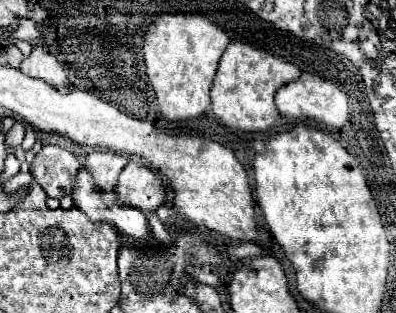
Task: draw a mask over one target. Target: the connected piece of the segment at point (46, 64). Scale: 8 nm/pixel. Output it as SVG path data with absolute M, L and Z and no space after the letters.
M33 47L31 55L27 55L23 61L21 61L21 67L19 67L25 75L29 77L37 77L37 79L43 79L45 83L53 85L53 87L63 87L67 85L67 75L61 67L61 63L55 59L55 55L47 53L43 47Z

